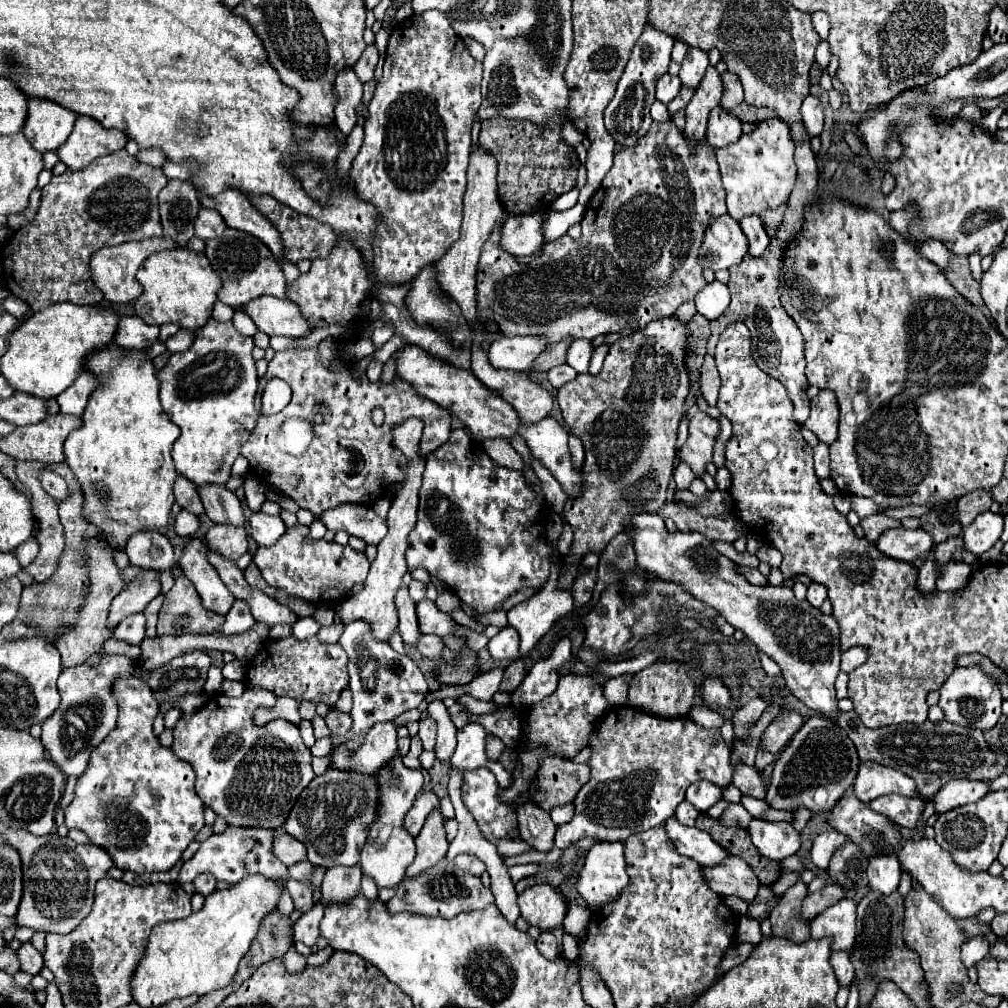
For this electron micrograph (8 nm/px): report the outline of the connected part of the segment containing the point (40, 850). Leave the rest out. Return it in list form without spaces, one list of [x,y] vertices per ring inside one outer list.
[[[4,827],[4,835],[6,835],[6,841],[14,849],[18,849],[18,855],[22,859],[22,869],[24,869],[24,893],[22,893],[22,901],[20,901],[20,907],[16,913],[18,925],[30,927],[34,931],[42,929],[46,933],[70,933],[72,929],[76,929],[76,925],[92,909],[96,881],[100,877],[104,877],[108,873],[108,869],[114,865],[110,855],[102,847],[96,847],[92,843],[80,845],[80,843],[74,843],[70,837],[60,837],[56,833],[48,833],[48,835],[38,837],[26,829]]]

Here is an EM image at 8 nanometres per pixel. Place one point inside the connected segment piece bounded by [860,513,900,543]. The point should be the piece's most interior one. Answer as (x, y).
(878, 523)

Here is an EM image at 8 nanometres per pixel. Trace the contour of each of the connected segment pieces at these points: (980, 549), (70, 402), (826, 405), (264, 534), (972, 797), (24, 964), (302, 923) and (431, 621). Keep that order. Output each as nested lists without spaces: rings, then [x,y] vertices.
[[[980,513],[962,533],[964,545],[968,551],[972,551],[974,555],[982,555],[988,549],[992,549],[996,545],[996,541],[1002,535],[1002,515],[1000,513]]]
[[[82,371],[82,375],[66,389],[62,391],[56,401],[60,405],[60,413],[70,413],[70,415],[82,415],[86,409],[86,403],[94,389],[100,389],[100,377],[92,375],[88,371]]]
[[[824,389],[812,399],[812,411],[804,427],[828,445],[838,437],[838,403],[832,391]]]
[[[262,511],[252,513],[248,523],[250,523],[250,535],[260,547],[274,545],[276,539],[282,537],[282,533],[286,531],[286,527],[284,527],[280,517],[272,517],[272,515],[266,515]]]
[[[948,781],[934,797],[936,811],[944,813],[960,805],[974,803],[990,793],[990,781]]]
[[[24,943],[18,949],[18,959],[20,959],[20,969],[26,971],[26,973],[30,973],[30,975],[40,973],[40,969],[44,967],[42,953],[32,943]]]
[[[314,905],[308,913],[304,913],[296,923],[294,923],[294,941],[302,941],[308,947],[314,947],[316,939],[318,939],[318,925],[324,917],[324,907],[322,905]]]
[[[424,599],[418,603],[418,625],[426,635],[438,637],[454,637],[456,629],[460,627],[448,613],[440,611],[434,601]]]

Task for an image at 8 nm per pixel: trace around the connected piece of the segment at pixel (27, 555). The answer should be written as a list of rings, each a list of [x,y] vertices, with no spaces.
[[[28,539],[28,541],[22,543],[14,553],[16,553],[18,563],[22,565],[22,569],[26,569],[26,567],[32,563],[32,559],[36,557],[36,553],[38,553],[38,543],[36,543],[34,539]]]

